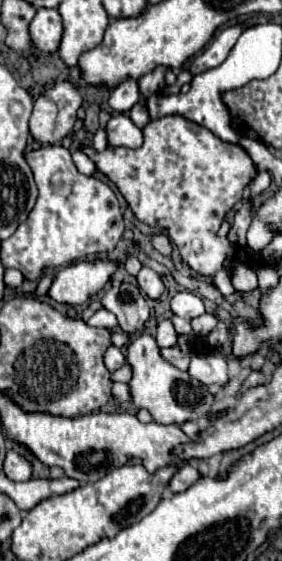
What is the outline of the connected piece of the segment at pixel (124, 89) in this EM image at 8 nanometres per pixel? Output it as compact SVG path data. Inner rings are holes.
M127 79L123 81L119 87L115 87L111 91L111 97L109 97L109 107L117 113L129 113L131 107L139 101L141 93L139 93L139 87L137 87L137 81L135 79Z

